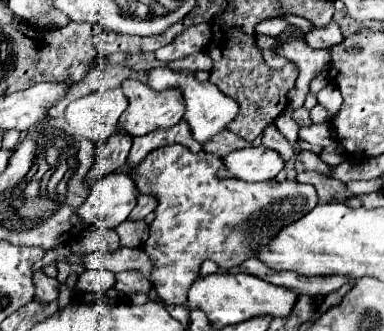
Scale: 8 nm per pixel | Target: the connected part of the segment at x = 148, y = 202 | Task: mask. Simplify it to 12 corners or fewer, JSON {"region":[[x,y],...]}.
{"region":[[138,195],[130,221],[142,221],[156,209],[152,195]]}

